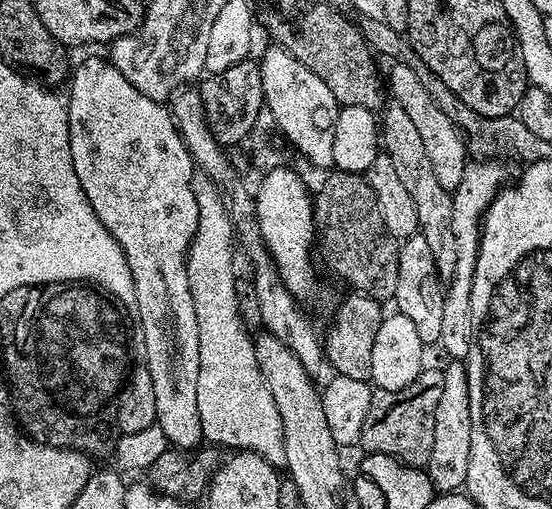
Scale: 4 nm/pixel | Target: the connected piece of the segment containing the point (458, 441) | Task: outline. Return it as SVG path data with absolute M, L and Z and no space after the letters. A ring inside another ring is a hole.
M450 364L442 370L444 393L436 404L436 433L432 440L432 456L428 473L435 491L458 492L466 485L468 456L472 456L472 408L466 368L462 364Z

